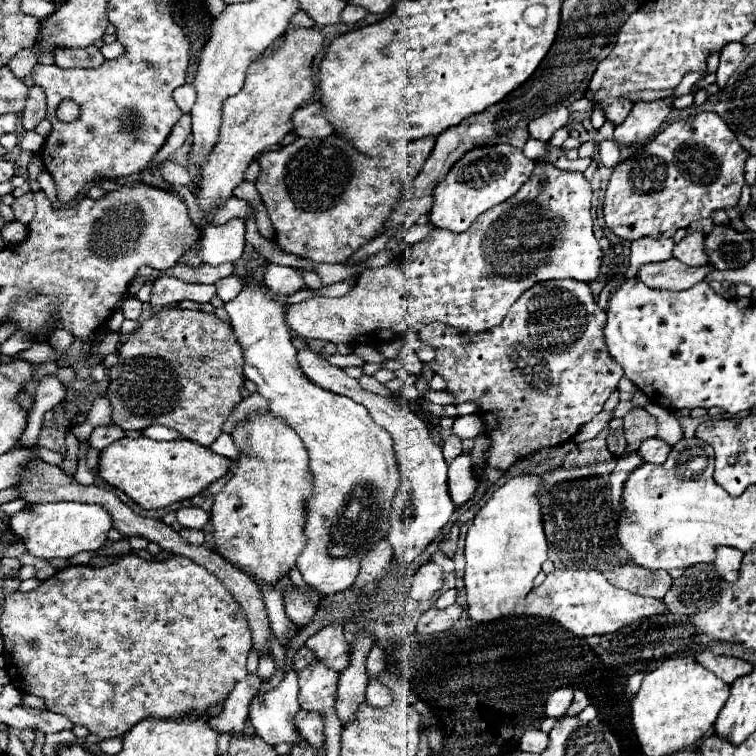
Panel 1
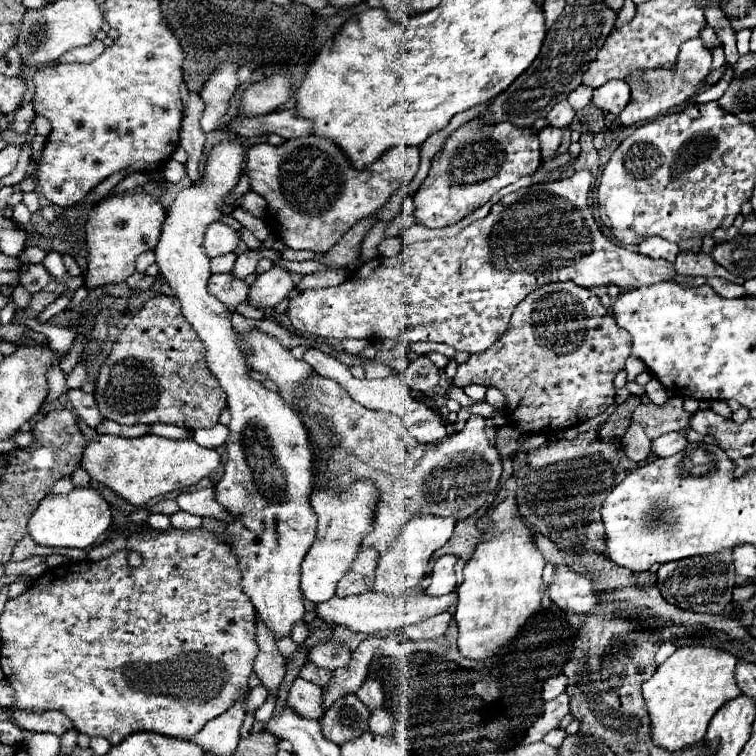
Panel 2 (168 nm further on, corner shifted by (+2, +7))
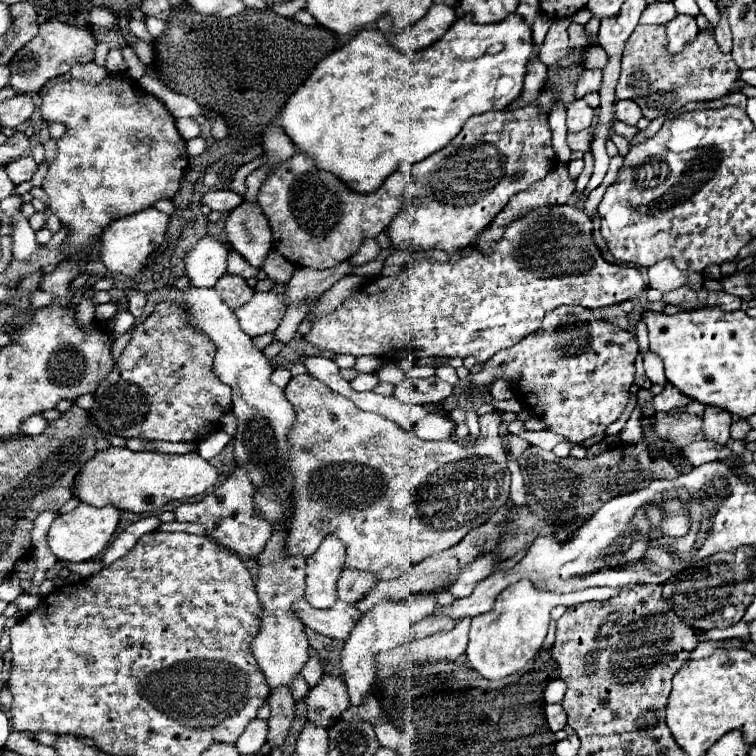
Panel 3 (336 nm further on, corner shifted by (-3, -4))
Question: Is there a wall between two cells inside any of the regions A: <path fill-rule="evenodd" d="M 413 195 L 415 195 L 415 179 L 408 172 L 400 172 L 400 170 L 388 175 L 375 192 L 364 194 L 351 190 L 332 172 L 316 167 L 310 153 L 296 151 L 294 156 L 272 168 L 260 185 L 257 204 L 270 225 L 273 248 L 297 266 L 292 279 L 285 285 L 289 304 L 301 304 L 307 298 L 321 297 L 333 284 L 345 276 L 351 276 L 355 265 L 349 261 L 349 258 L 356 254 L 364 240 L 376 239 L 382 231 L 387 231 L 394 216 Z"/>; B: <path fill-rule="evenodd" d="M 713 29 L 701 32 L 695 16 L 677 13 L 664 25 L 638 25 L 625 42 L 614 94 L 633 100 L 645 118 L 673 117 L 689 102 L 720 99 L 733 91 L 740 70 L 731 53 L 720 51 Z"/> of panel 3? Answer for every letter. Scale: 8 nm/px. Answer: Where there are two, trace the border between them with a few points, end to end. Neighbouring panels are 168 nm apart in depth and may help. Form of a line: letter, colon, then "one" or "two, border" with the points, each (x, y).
A: two, border (348, 261), (344, 260), (336, 265), (321, 269), (304, 265), (297, 267)
B: two, border (663, 25), (664, 40), (666, 42), (664, 48), (670, 54), (681, 51), (700, 31)

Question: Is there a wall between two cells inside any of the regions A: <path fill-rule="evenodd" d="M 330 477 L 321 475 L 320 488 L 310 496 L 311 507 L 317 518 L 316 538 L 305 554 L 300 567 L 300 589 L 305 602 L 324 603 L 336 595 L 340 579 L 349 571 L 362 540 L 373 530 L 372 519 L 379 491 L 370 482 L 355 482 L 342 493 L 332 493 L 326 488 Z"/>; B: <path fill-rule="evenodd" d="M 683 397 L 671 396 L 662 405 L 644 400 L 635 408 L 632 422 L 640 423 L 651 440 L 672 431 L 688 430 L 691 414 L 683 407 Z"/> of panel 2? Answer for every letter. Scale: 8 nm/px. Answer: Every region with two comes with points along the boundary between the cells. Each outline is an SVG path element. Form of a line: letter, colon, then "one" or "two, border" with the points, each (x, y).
A: one
B: one

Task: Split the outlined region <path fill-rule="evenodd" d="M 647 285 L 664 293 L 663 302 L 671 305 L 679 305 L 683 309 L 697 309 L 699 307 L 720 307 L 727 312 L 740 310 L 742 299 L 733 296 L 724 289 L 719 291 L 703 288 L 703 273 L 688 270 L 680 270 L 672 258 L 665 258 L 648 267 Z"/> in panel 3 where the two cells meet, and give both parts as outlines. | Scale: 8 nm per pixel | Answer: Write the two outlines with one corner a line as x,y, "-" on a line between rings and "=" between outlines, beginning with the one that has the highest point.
665,258
648,267
647,285
662,293
670,292
680,286
694,289
703,288
703,273
680,270
672,258
=
684,285
670,292
664,293
663,302
671,305
679,305
683,309
697,309
699,307
720,307
727,312
740,310
742,299
733,296
724,289
712,291
690,288

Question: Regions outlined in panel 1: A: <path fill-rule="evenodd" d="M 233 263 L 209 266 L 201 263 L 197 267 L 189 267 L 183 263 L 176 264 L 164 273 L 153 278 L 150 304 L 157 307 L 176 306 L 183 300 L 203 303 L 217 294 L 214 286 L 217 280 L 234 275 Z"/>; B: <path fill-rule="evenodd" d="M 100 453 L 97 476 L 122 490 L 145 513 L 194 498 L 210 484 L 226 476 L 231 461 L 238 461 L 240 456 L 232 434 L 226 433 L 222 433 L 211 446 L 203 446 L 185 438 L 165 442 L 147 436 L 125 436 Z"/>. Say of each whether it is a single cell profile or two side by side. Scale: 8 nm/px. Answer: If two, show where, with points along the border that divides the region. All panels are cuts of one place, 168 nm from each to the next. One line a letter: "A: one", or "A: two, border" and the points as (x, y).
A: two, border (170, 272), (173, 277), (182, 281), (213, 285)
B: two, border (207, 447), (220, 455), (232, 460)

